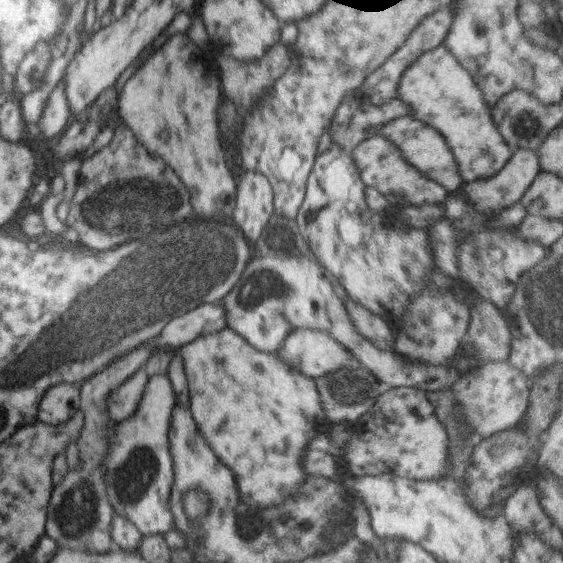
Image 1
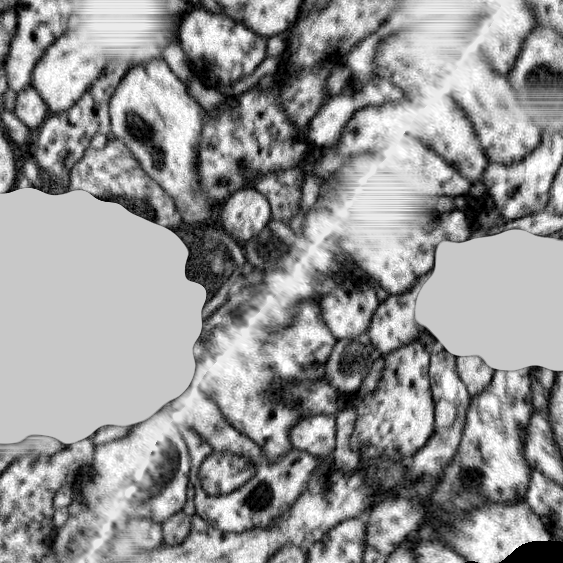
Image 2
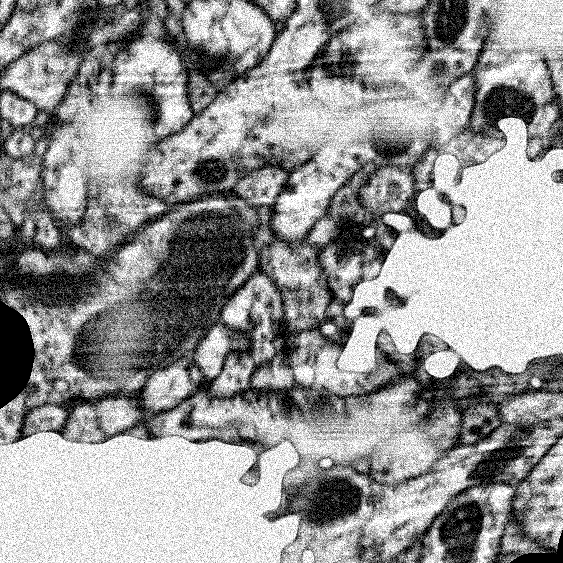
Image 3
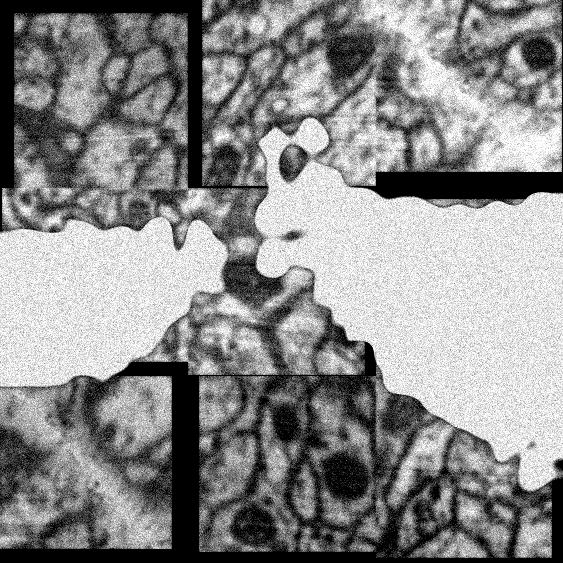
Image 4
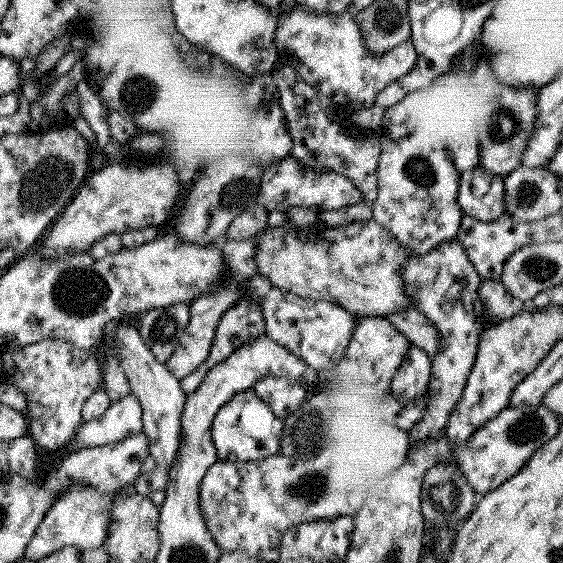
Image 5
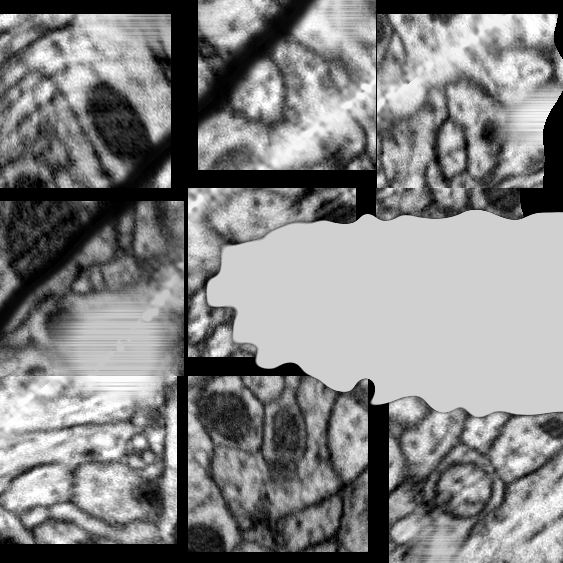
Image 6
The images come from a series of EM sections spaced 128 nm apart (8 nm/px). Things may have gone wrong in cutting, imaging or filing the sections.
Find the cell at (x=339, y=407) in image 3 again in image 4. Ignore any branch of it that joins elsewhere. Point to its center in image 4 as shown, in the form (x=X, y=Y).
(x=137, y=209)

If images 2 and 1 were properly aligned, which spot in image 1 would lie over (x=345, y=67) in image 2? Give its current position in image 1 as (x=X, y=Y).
(x=355, y=77)

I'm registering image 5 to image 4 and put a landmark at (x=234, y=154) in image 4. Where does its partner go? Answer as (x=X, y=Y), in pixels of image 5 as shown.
(x=408, y=527)

